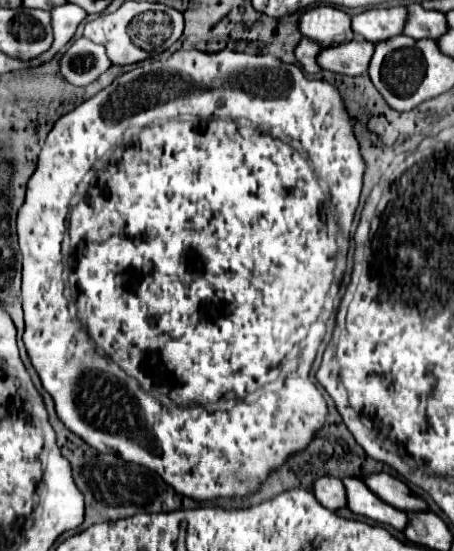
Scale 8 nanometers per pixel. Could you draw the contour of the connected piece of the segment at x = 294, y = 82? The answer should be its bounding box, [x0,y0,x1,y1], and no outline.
[17,50,365,502]

